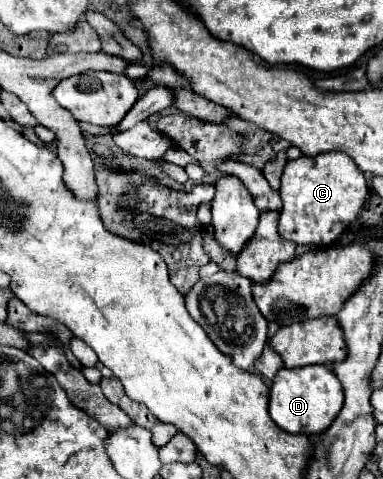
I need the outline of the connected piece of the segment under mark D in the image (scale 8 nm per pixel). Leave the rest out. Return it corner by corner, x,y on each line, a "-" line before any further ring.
328,366
282,368
270,388
270,418
290,434
318,436
330,428
344,402
342,386

